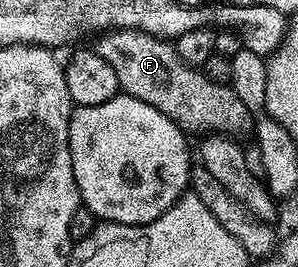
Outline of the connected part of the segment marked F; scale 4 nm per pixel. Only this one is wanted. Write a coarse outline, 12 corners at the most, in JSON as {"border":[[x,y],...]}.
{"border":[[107,29],[92,48],[118,88],[187,134],[239,135],[252,115],[167,38]]}

